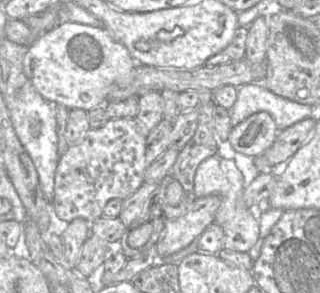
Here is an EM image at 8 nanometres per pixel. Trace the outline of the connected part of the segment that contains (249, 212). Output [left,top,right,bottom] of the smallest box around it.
[194,155,261,252]

